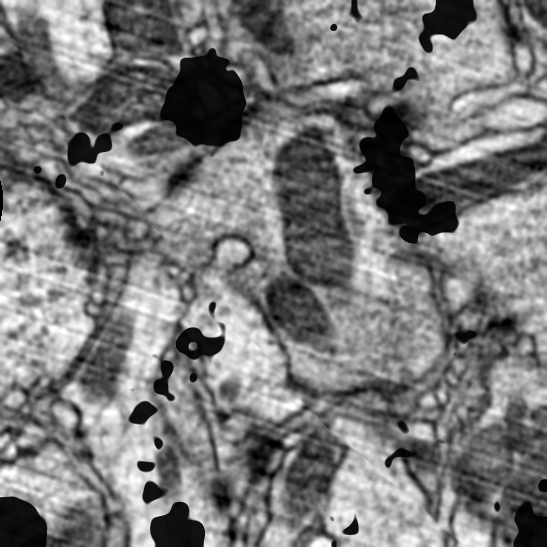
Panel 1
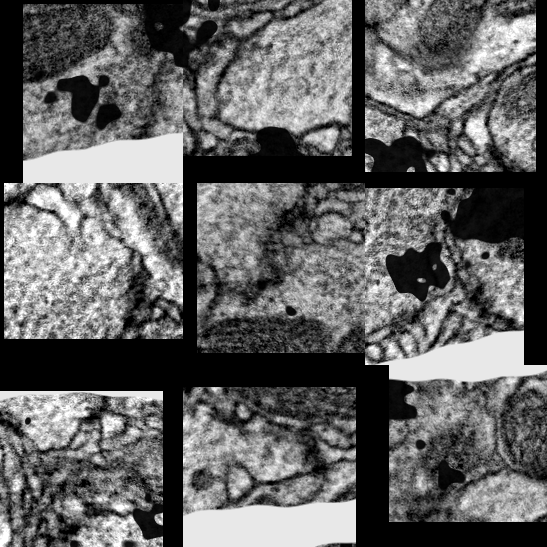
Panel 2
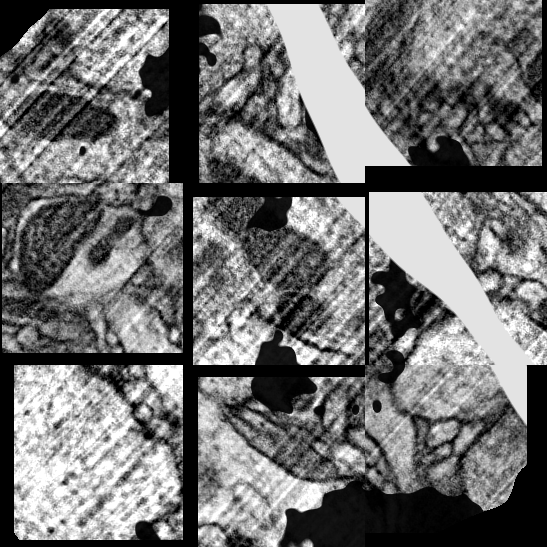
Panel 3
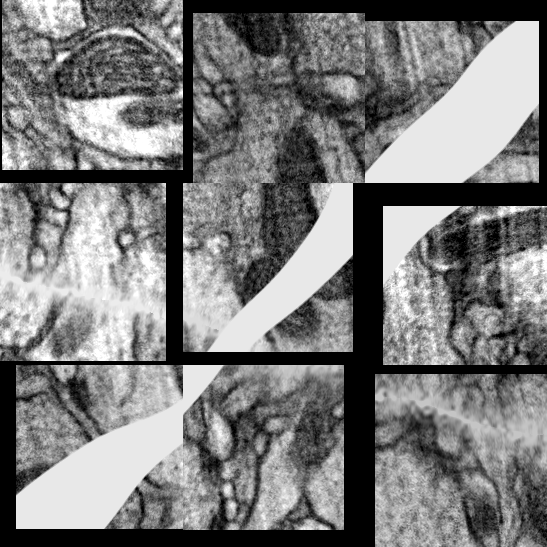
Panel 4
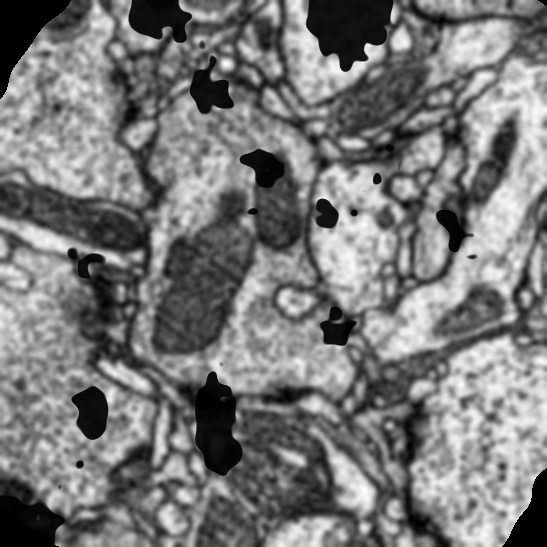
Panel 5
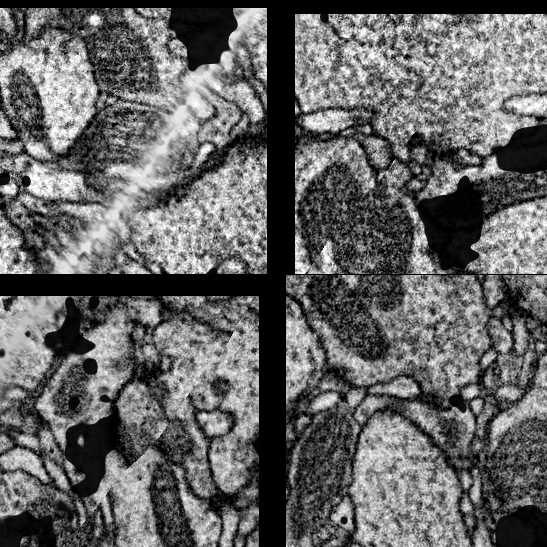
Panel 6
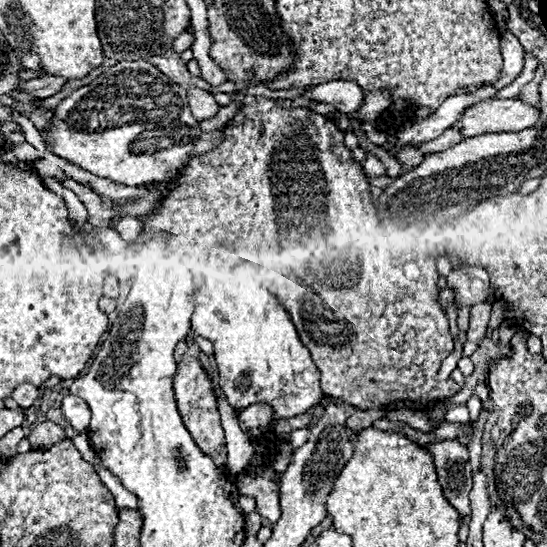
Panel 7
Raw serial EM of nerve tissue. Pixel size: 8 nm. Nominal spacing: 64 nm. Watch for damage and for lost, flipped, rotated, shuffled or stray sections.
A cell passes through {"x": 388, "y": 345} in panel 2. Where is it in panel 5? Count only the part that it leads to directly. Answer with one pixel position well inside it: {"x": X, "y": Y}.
{"x": 185, "y": 496}

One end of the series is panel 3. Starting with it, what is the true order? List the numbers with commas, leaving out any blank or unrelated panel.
3, 4, 7, 1, 5, 6, 2

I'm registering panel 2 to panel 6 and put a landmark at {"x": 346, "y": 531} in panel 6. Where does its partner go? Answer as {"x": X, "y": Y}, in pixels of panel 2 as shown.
{"x": 340, "y": 131}

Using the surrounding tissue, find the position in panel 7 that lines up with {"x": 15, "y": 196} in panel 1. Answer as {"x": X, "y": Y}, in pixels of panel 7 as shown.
{"x": 8, "y": 194}

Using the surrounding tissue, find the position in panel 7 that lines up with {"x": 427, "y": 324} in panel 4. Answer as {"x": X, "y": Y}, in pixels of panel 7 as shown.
{"x": 410, "y": 284}

